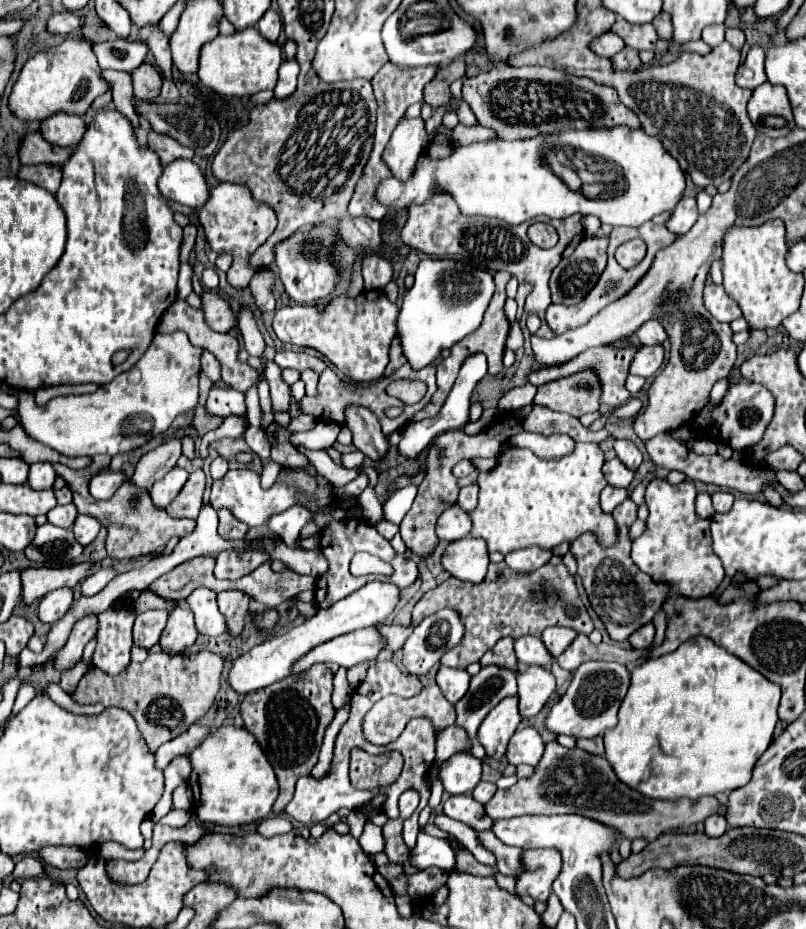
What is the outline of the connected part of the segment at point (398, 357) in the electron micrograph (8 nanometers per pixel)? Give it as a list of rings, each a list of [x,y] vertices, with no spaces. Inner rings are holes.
[[[394,338],[394,340],[392,340],[392,348],[390,348],[390,362],[388,362],[388,366],[386,366],[384,376],[392,376],[392,372],[396,372],[396,370],[398,370],[400,366],[404,366],[404,364],[406,364],[406,358],[404,358],[404,354],[402,354],[400,340]]]

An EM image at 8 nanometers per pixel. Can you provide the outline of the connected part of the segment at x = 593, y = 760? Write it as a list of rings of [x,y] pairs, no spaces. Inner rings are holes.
[[[556,740],[546,744],[544,754],[542,754],[540,762],[534,766],[534,774],[530,778],[520,778],[512,788],[498,790],[492,796],[492,800],[486,804],[486,814],[492,820],[506,820],[506,818],[524,816],[524,814],[580,814],[580,816],[586,816],[586,818],[592,818],[592,820],[598,820],[602,824],[616,828],[620,832],[620,836],[626,836],[628,840],[644,838],[648,842],[656,840],[660,834],[664,834],[668,830],[704,822],[708,816],[716,814],[718,810],[720,810],[720,802],[716,800],[716,796],[702,796],[700,800],[694,800],[694,802],[686,800],[686,798],[680,798],[676,802],[646,798],[640,792],[626,786],[624,782],[620,782],[610,766],[610,762],[604,756],[590,754],[582,748],[566,748],[566,746],[560,746]]]

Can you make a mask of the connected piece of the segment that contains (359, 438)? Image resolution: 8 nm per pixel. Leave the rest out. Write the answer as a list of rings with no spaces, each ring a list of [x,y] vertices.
[[[350,404],[344,412],[346,416],[346,428],[350,428],[354,436],[354,446],[362,454],[366,454],[370,460],[380,462],[388,452],[388,440],[380,430],[380,422],[376,420],[376,414],[368,408],[358,408]]]

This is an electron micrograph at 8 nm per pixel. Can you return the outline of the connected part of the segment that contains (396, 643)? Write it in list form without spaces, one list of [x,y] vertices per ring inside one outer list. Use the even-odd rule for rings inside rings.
[[[376,626],[376,630],[380,630],[380,634],[384,636],[384,652],[380,652],[378,662],[392,660],[394,652],[398,652],[404,646],[404,640],[412,634],[412,626]]]

